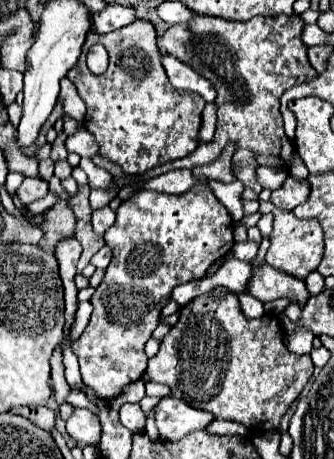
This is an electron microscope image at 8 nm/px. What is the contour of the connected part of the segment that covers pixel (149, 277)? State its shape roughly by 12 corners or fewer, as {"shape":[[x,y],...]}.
{"shape":[[208,180],[184,194],[138,190],[104,234],[112,262],[72,344],[82,380],[116,398],[174,286],[234,246]]}

